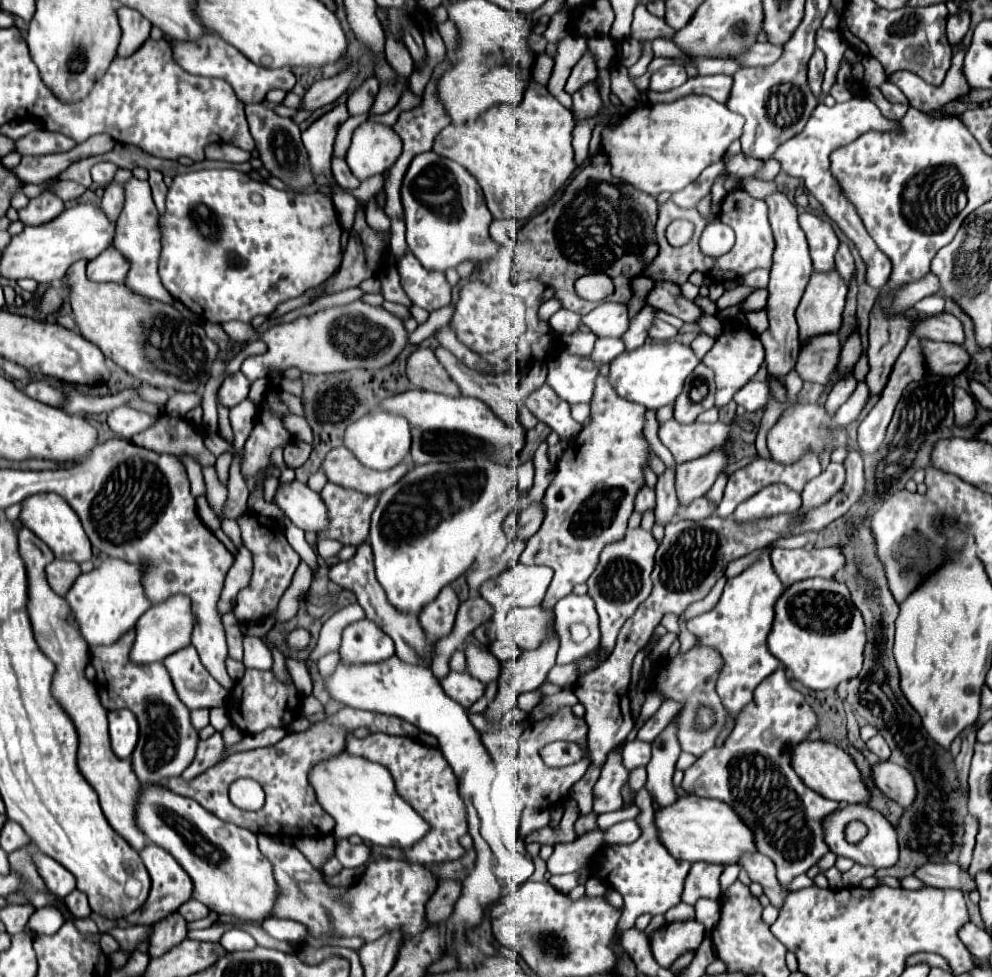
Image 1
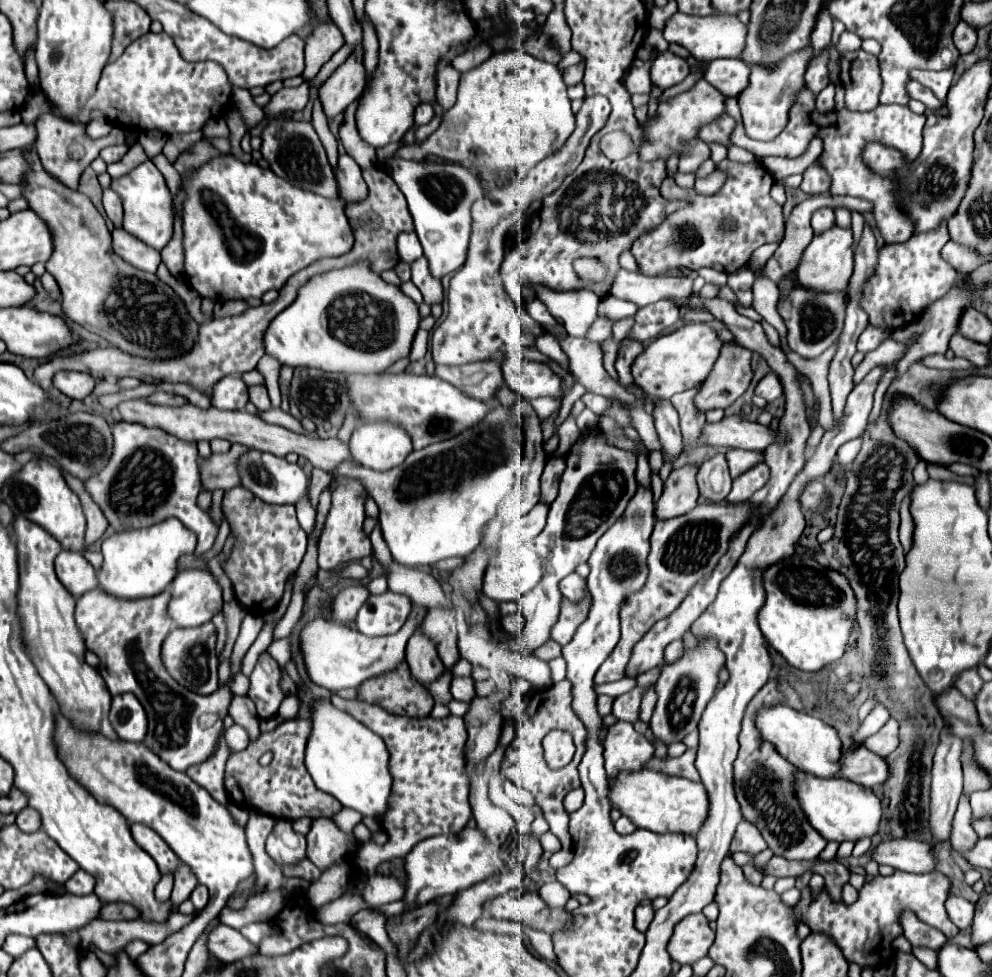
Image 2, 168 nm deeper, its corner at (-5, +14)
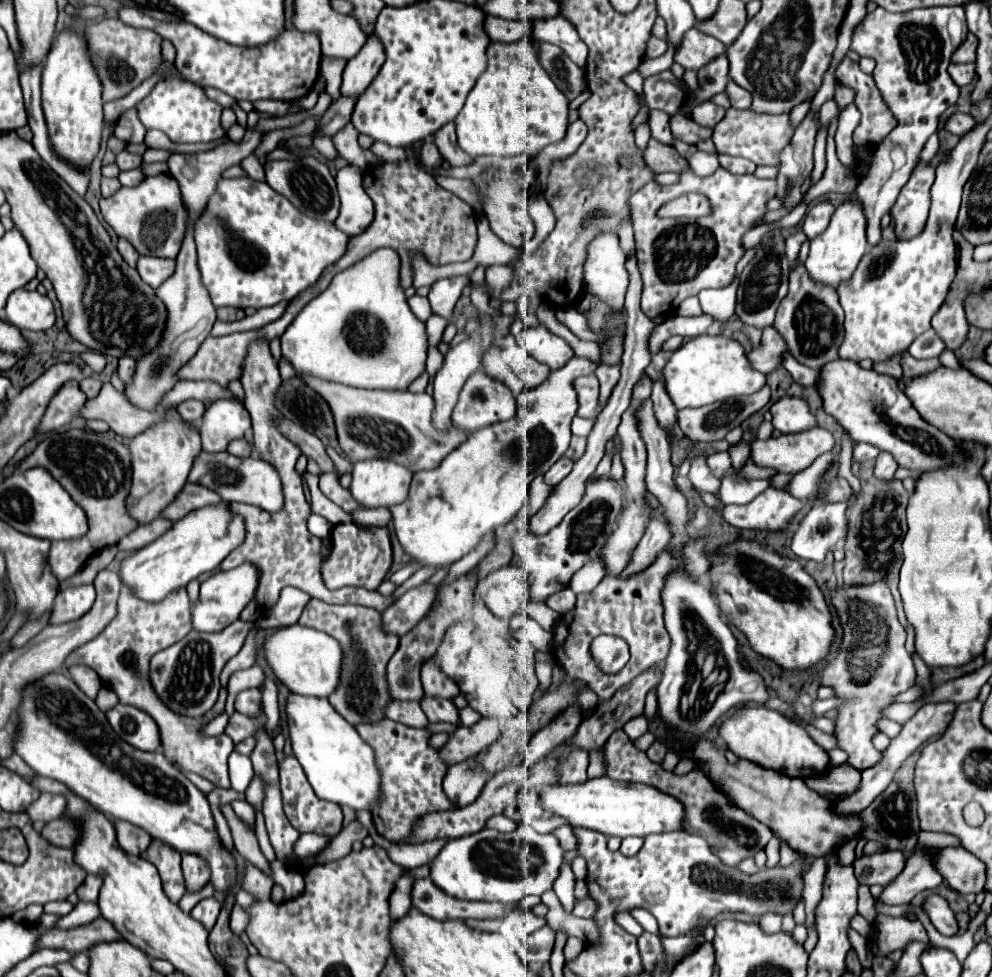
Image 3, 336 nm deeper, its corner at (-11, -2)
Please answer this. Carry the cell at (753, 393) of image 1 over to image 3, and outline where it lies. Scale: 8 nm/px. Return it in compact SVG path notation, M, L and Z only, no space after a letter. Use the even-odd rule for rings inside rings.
M784 396L770 406L772 424L782 434L802 432L816 426L816 418L810 414L806 400L796 396Z

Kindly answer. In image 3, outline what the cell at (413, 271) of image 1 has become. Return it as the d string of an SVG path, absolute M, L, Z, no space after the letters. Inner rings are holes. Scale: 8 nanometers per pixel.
M430 316L426 322L426 330L428 330L428 342L432 346L438 346L442 340L442 332L448 326L448 320L442 320L442 316Z

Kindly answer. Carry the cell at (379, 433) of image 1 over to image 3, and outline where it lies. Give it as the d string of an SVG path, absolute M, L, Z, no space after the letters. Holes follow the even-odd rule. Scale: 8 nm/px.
M370 458L354 464L352 470L352 496L366 508L400 504L408 496L412 472L384 458Z

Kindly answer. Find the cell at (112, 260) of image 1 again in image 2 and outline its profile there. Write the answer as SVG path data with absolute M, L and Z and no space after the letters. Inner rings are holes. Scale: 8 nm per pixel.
M112 230L112 238L114 238L116 252L120 252L120 256L124 256L124 260L128 260L128 264L134 264L136 268L140 268L144 272L152 272L152 274L156 272L156 268L160 264L158 250L140 242L126 230Z

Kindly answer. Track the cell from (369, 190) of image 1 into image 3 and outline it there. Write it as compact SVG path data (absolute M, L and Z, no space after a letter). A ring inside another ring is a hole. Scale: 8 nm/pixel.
M526 34L514 44L494 42L486 54L488 68L480 74L464 108L454 118L458 146L472 158L482 154L536 156L548 144L560 142L568 130L570 100L538 64L532 36Z

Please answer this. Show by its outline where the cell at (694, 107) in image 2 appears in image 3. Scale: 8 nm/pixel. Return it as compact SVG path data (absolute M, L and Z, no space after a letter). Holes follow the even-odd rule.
M712 100L702 102L692 110L692 118L700 126L716 126L724 118L724 114L726 114L726 110L718 104L714 104Z

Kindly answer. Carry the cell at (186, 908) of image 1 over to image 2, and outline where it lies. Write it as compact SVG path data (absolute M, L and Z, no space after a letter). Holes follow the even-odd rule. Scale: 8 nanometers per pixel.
M198 884L198 886L194 888L190 900L192 900L192 904L194 904L196 910L202 910L202 908L208 904L208 888L202 886L202 884Z

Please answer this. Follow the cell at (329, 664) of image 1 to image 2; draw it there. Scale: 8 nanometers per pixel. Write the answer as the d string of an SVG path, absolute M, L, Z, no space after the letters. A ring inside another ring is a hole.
M346 586L338 592L338 598L334 602L334 614L336 618L344 620L348 618L354 620L356 618L356 612L360 610L360 606L366 602L366 598L370 596L368 588L366 586Z

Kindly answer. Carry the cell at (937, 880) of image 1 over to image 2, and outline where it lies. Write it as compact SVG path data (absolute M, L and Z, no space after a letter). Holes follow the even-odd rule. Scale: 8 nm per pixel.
M890 838L880 842L872 852L872 860L878 864L888 864L894 870L918 874L934 870L936 866L932 848L928 848L926 842L912 838Z

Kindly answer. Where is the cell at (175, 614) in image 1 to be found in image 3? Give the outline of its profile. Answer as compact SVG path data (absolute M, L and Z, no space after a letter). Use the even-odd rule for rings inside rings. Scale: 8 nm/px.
M242 564L240 568L228 572L218 570L200 586L200 596L192 610L192 628L198 632L220 632L222 628L230 626L240 618L240 612L254 598L256 586L258 586L258 572L252 564Z

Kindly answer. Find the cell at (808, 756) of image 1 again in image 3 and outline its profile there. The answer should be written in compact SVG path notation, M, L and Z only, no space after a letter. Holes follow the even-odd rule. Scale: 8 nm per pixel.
M766 706L758 708L740 708L730 718L720 724L720 738L726 742L730 752L740 758L752 760L762 768L772 768L778 772L786 772L788 776L820 776L830 768L830 758L826 750L822 750L804 728L786 720L780 712L770 710Z

